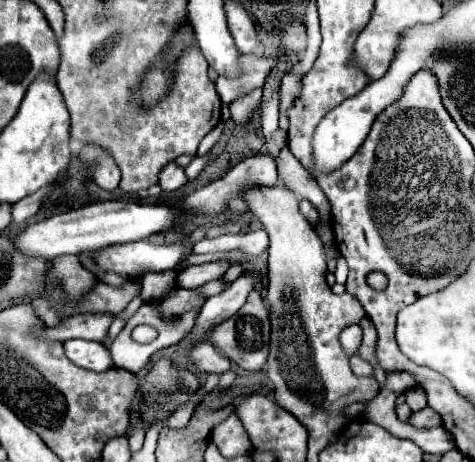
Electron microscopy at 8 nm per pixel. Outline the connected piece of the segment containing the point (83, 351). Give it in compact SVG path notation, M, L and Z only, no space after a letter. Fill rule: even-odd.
M70 339L64 343L64 351L66 351L66 357L74 365L78 365L82 369L96 371L96 373L102 373L114 365L110 351L102 343L84 341L84 339Z

